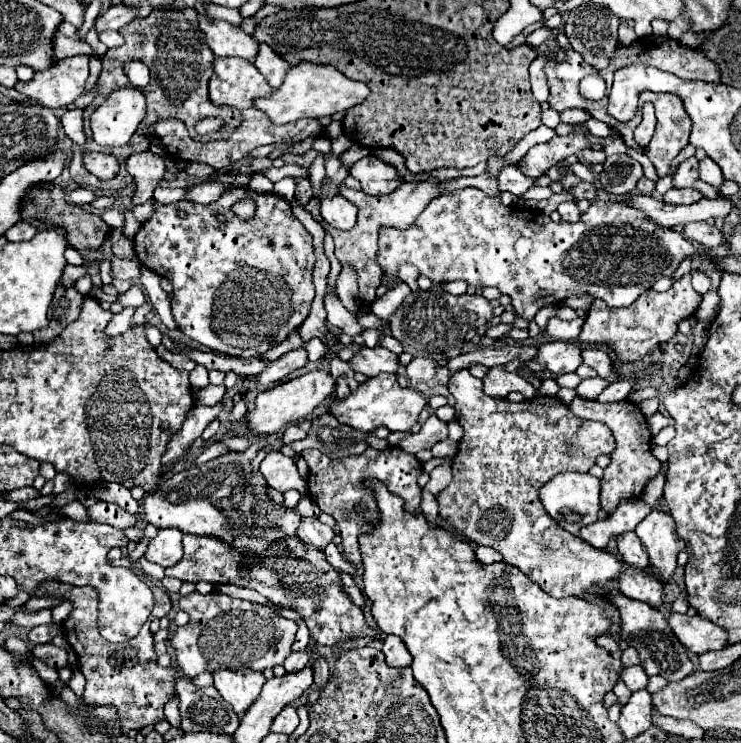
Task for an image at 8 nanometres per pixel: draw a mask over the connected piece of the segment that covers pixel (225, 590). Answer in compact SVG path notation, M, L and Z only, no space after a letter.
M221 584L217 587L218 592L233 598L248 600L253 603L268 606L271 602L253 589L243 588L230 584Z

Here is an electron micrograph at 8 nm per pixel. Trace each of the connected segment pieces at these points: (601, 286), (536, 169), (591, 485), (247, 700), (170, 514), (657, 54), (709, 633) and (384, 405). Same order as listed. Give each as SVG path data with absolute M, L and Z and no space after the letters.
M467 187L433 199L417 217L415 225L405 231L381 229L377 261L383 267L385 281L397 279L401 263L413 263L421 275L429 277L433 283L463 279L475 289L497 287L503 295L511 297L515 317L529 323L541 307L559 305L573 295L591 295L603 299L609 307L629 307L641 293L649 291L655 281L673 275L683 259L693 259L695 255L697 249L681 233L649 221L645 213L625 203L593 201L577 223L555 223L539 211L503 207L499 197L487 197L483 191Z
M577 125L577 127L579 127L577 133L571 133L571 135L567 135L567 137L557 137L555 141L551 139L549 143L531 147L531 149L525 153L525 157L517 163L519 171L521 171L525 177L537 179L537 177L545 175L545 171L547 171L549 167L557 165L559 161L567 159L569 155L575 155L575 153L579 153L581 149L591 147L591 143L585 139L585 135L587 135L585 125Z
M559 473L547 481L541 491L539 499L545 507L545 511L551 515L551 519L557 521L565 531L577 533L577 529L595 523L597 513L599 513L599 479L589 475L589 473Z
M219 669L213 673L213 685L221 693L225 701L229 701L235 709L235 713L241 717L253 701L261 693L261 685L265 683L263 673L251 671L251 669Z
M255 439L247 451L227 453L187 471L173 473L143 499L143 515L155 527L175 527L191 535L209 535L233 543L247 555L265 555L271 543L297 535L301 515L297 509L279 507L267 495L267 481L251 469L251 461L265 445Z
M649 35L649 37L641 37L637 39L635 43L623 47L619 45L613 55L611 55L611 61L609 61L609 67L605 71L599 71L599 75L605 79L607 87L609 87L609 81L613 79L613 73L615 69L623 67L623 65L629 65L629 63L647 63L647 65L653 65L661 71L671 71L673 75L685 79L685 81L707 81L707 83L715 83L719 81L719 73L717 73L717 65L711 65L709 59L705 59L705 55L701 51L695 51L691 47L685 47L681 45L679 41L671 39L671 37L659 37L659 35Z
M671 613L669 627L673 629L681 645L685 645L693 655L719 651L725 647L725 631L717 629L717 625L709 625L709 621L705 621L703 617Z
M381 373L373 379L367 379L355 391L351 391L345 399L339 399L339 401L335 397L325 399L325 409L329 415L333 415L339 423L351 425L353 429L363 433L371 433L375 427L381 427L381 425L385 425L389 431L409 433L411 427L417 423L417 417L425 405L427 405L425 399L417 391L409 387L407 389L399 387L397 377L389 373Z

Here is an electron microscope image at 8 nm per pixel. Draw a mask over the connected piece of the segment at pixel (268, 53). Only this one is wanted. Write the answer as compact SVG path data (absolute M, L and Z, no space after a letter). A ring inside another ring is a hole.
M259 43L259 53L255 57L255 67L261 71L261 75L267 79L267 83L277 89L283 83L285 73L289 71L289 63L283 61L281 57L277 57L277 53L273 53L273 49L269 49L269 45Z

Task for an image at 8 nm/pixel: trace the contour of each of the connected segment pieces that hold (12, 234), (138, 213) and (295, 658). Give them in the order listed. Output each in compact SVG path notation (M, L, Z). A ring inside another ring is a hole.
M19 221L11 229L7 229L5 237L7 237L7 241L29 241L29 239L33 239L35 233L37 233L35 225L31 225L27 221Z
M148 201L144 204L136 205L133 209L131 209L131 212L139 222L143 223L152 216L154 208L151 202Z
M291 653L291 655L285 659L283 667L287 669L287 673L297 673L297 671L301 671L301 669L309 663L309 659L311 659L309 653Z

